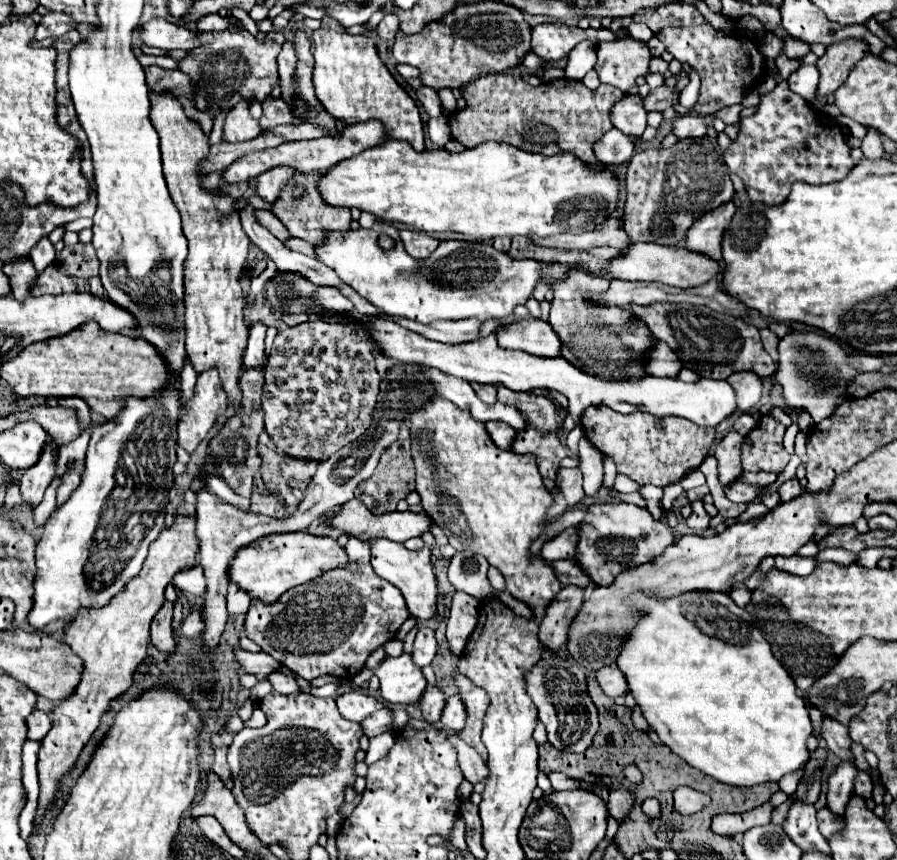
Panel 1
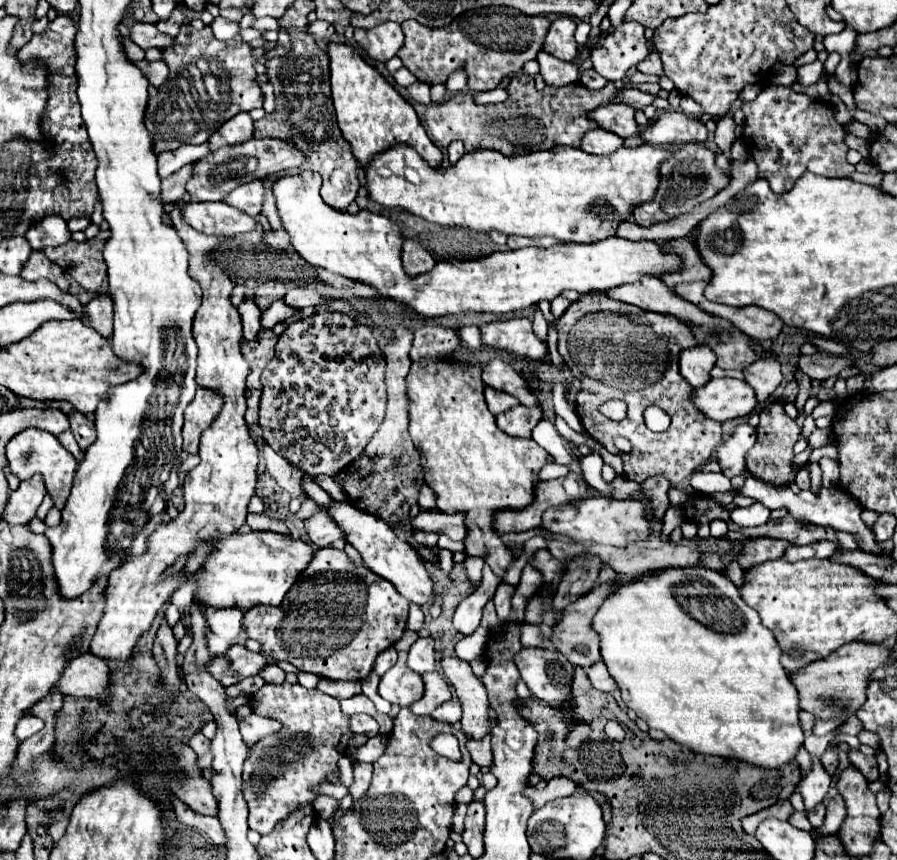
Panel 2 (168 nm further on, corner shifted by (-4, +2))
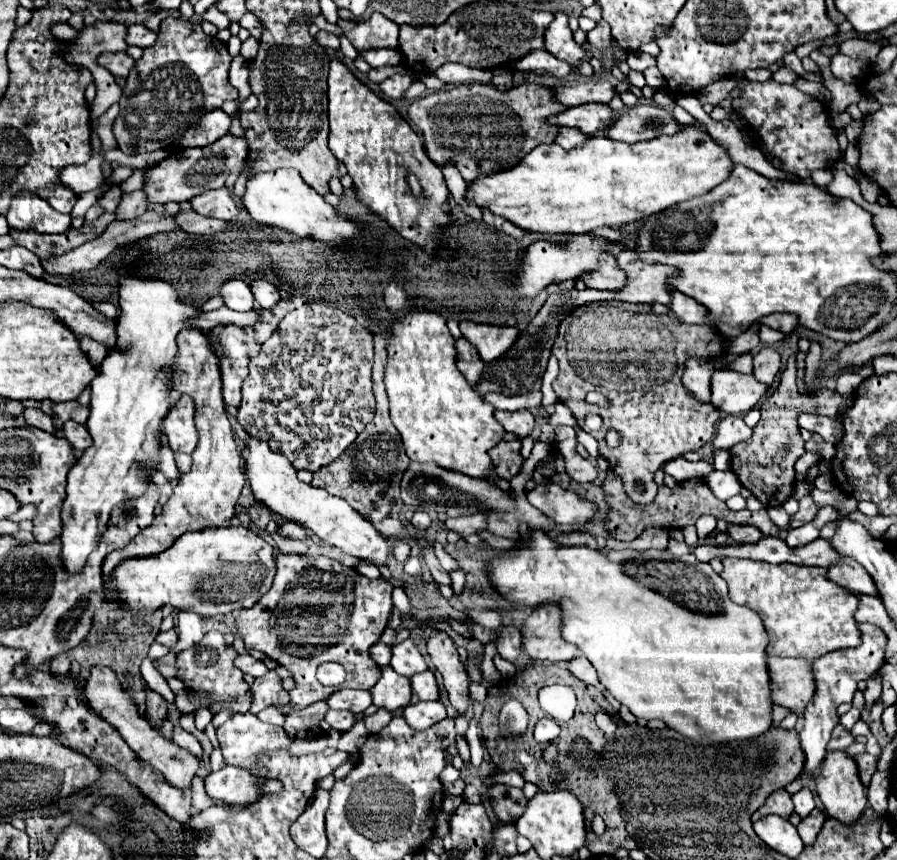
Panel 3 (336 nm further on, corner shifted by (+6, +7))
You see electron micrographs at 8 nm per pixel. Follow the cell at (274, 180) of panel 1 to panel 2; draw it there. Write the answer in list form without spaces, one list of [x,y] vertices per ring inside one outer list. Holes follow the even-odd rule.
[[[254,178],[254,182],[238,186],[236,190],[230,192],[226,202],[230,206],[244,210],[250,216],[258,216],[260,210],[262,210],[262,202],[264,202],[264,182],[262,182],[262,178]]]

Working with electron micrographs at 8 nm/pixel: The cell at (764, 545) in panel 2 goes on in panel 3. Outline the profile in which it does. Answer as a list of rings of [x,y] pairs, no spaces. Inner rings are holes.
[[[728,525],[728,533],[736,543],[758,543],[758,539],[762,537],[762,533],[754,525],[750,525],[750,527]]]

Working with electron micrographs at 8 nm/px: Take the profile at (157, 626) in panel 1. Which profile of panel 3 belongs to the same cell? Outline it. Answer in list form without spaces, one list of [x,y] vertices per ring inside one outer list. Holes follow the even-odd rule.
[[[148,689],[146,693],[148,693],[148,699],[146,699],[146,711],[144,711],[144,715],[146,715],[146,719],[148,719],[156,729],[160,729],[162,723],[166,721],[166,709],[168,709],[168,705],[166,705],[166,701],[162,699],[162,695],[158,695],[156,691]]]

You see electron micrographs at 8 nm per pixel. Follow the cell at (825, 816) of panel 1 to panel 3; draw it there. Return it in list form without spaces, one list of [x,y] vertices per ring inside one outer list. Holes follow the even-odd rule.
[[[800,789],[798,793],[792,795],[792,801],[794,801],[794,811],[800,815],[800,817],[808,817],[810,811],[814,809],[814,795],[810,789]]]

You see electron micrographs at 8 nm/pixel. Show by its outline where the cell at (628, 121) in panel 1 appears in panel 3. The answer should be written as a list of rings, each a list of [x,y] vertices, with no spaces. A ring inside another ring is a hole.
[[[588,103],[568,107],[562,113],[552,115],[548,121],[558,127],[574,127],[586,135],[602,135],[614,123],[614,111],[602,103]]]

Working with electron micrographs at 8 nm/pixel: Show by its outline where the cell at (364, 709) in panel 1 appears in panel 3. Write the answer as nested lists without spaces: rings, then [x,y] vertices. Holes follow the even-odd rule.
[[[340,689],[340,691],[332,693],[326,703],[330,705],[330,709],[346,709],[346,711],[360,715],[372,705],[372,697],[370,697],[370,691]]]

